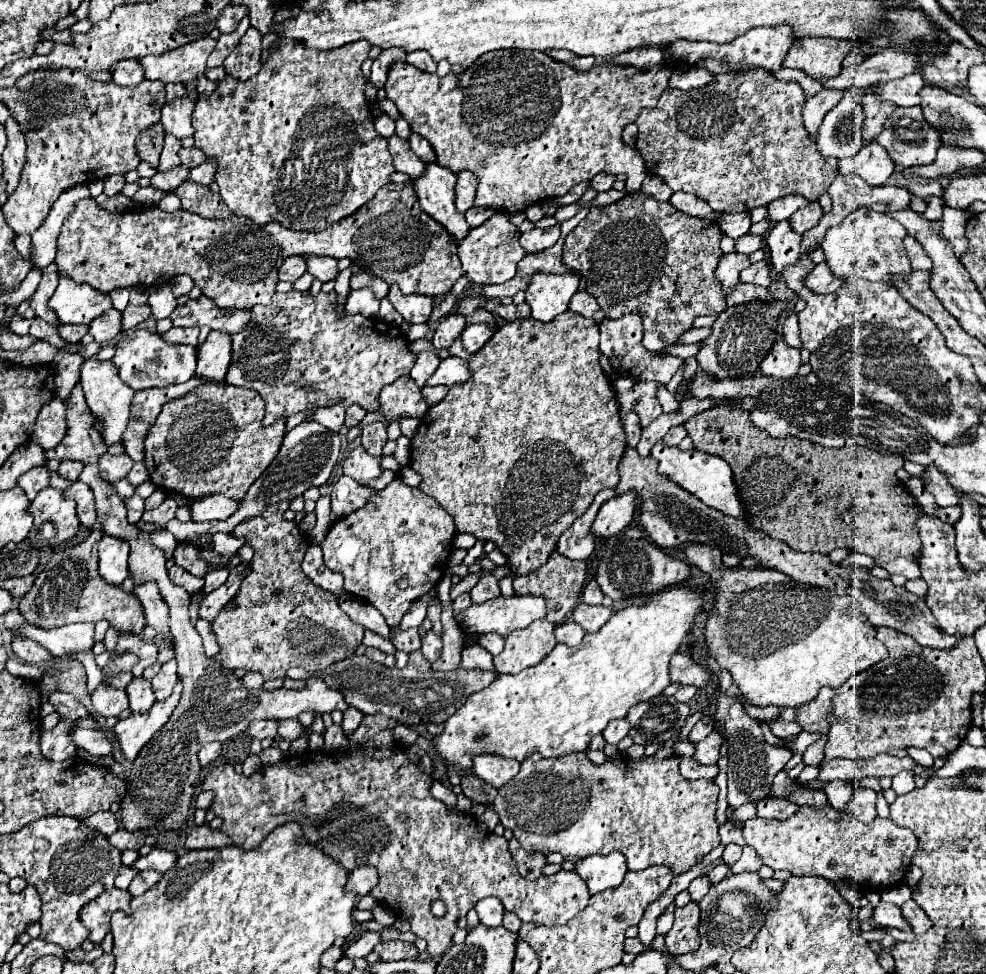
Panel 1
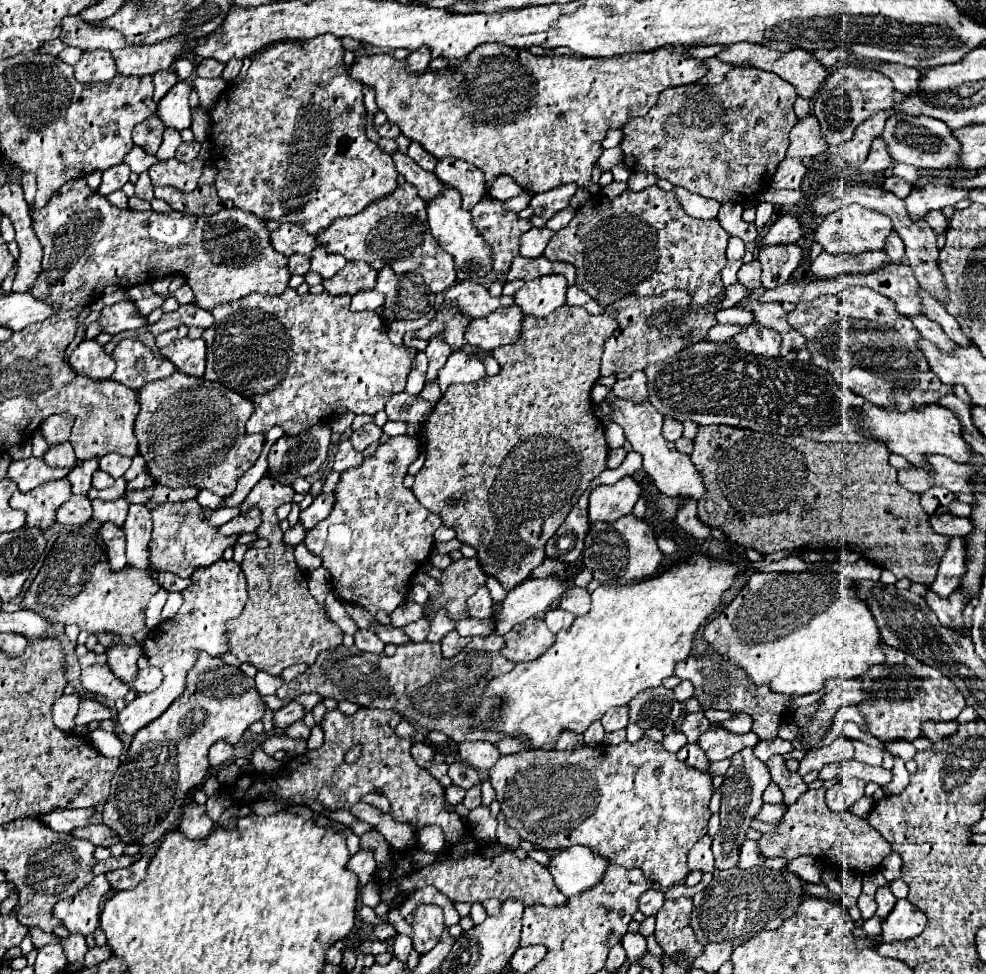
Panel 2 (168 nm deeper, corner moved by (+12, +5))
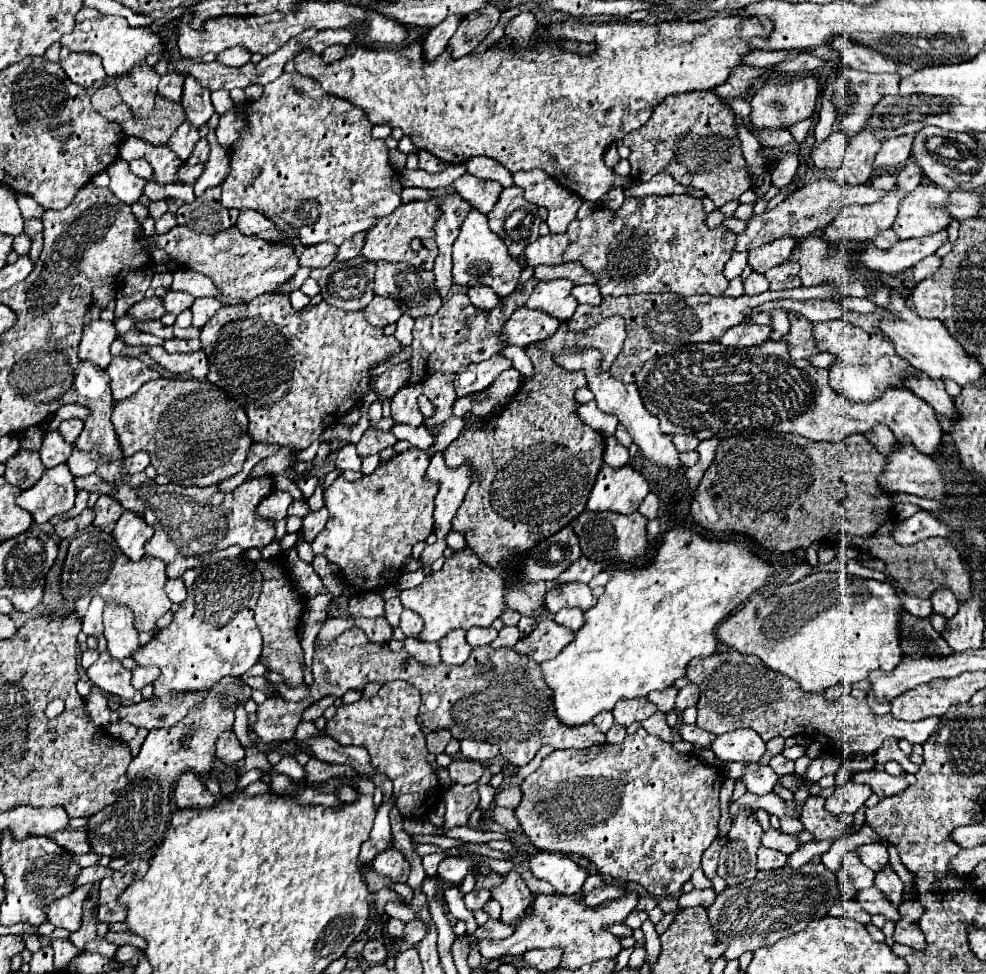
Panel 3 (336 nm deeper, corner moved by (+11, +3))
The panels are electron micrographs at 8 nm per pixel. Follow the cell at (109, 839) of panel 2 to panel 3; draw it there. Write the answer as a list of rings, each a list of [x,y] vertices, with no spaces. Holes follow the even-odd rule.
[[[61,830],[61,832],[55,832],[53,838],[59,846],[71,850],[73,854],[87,854],[91,852],[91,842],[89,842],[89,836],[87,836],[87,830]]]

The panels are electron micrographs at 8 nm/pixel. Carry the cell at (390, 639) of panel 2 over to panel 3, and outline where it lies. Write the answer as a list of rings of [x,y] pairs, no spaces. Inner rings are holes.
[[[403,640],[403,648],[421,662],[429,662],[429,664],[437,664],[441,662],[439,658],[439,644],[437,642],[421,642],[421,640]]]

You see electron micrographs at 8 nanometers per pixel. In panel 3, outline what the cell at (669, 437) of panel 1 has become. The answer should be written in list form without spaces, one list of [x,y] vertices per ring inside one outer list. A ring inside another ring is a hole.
[[[675,434],[673,436],[673,444],[675,444],[675,448],[679,452],[685,452],[685,450],[695,450],[697,444],[699,444],[699,440],[693,438],[691,434]]]

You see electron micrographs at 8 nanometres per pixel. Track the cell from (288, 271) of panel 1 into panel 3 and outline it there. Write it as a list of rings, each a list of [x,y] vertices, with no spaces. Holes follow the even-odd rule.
[[[313,244],[307,246],[299,256],[299,266],[307,268],[325,268],[333,262],[333,256],[337,252],[337,246],[333,244]]]

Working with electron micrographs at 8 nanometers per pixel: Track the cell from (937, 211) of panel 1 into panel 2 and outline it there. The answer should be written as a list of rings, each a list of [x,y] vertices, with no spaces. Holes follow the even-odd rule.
[[[934,210],[932,214],[928,214],[928,216],[926,216],[926,222],[928,222],[928,226],[934,228],[936,234],[946,232],[946,228],[948,228],[948,220],[946,220],[946,216],[944,216],[942,212],[938,212],[938,210]]]

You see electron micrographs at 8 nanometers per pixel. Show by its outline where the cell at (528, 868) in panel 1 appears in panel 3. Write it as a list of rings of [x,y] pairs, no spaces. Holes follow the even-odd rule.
[[[495,806],[495,808],[493,808],[493,818],[495,818],[495,822],[501,824],[507,832],[515,832],[515,830],[519,828],[519,822],[517,822],[513,810],[509,810],[509,808]]]

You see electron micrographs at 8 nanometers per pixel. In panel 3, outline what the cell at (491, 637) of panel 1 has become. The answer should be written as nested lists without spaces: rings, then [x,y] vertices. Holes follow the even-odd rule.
[[[505,626],[493,642],[499,642],[501,646],[513,646],[519,638],[521,638],[521,632],[517,626]]]

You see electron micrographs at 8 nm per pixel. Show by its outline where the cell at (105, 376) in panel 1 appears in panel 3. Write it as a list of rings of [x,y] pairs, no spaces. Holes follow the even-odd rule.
[[[93,320],[85,326],[83,338],[79,344],[79,360],[81,362],[93,362],[101,368],[109,368],[111,352],[109,346],[115,340],[117,332],[111,322]]]

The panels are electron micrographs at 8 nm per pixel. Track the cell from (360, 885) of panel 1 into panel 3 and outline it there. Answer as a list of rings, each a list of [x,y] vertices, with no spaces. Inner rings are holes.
[[[391,798],[389,802],[381,804],[379,810],[377,810],[377,816],[375,816],[375,824],[373,824],[373,830],[371,830],[371,836],[369,840],[361,846],[361,854],[359,854],[359,862],[361,864],[371,864],[373,858],[387,850],[387,842],[391,838],[391,828],[389,828],[389,810],[393,808],[395,800]]]

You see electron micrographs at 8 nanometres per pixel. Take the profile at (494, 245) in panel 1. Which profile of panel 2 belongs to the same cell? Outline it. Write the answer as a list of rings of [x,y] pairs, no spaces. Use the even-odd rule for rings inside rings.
[[[484,198],[474,206],[472,220],[492,248],[494,272],[508,272],[520,250],[520,236],[532,228],[530,218],[520,218],[516,212],[506,210],[500,200]]]

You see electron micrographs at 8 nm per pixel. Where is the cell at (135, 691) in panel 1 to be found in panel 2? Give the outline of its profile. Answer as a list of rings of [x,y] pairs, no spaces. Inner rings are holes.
[[[120,642],[120,644],[112,644],[106,650],[106,656],[108,656],[108,664],[110,664],[112,672],[132,688],[134,680],[136,680],[136,672],[138,672],[136,662],[142,656],[142,648],[138,644]]]

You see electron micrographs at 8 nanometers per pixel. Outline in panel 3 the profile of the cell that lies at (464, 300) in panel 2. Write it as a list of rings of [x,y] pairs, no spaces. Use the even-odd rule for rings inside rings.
[[[473,286],[467,290],[467,296],[471,304],[479,310],[493,310],[501,302],[501,298],[489,286],[477,286],[477,288]]]

